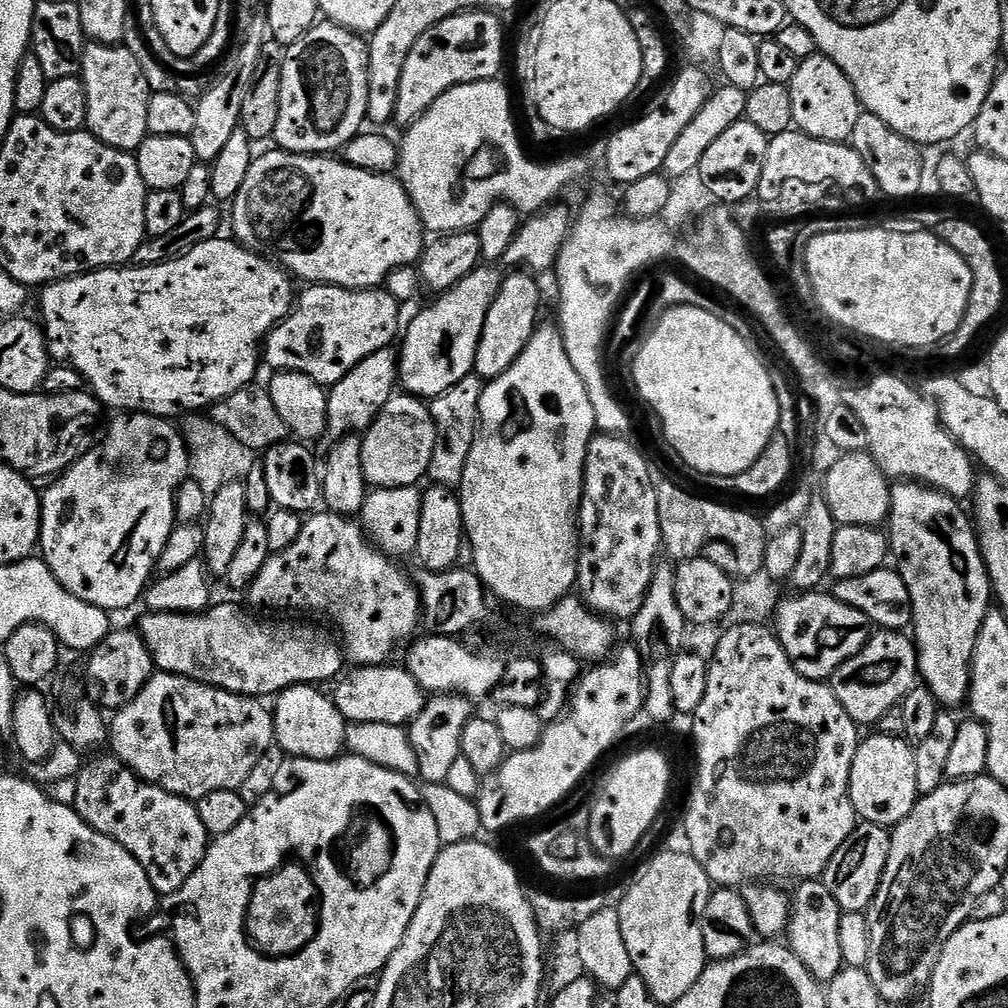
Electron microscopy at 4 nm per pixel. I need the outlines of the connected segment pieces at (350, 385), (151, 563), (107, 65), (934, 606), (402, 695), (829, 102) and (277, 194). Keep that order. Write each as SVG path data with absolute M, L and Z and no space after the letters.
M389 346L362 358L350 374L346 374L337 384L327 389L328 394L328 431L329 441L341 440L349 434L363 434L376 420L376 415L390 402L397 391L400 378L400 358L395 347Z
M143 414L117 417L95 446L59 473L48 489L43 489L38 545L39 551L44 551L42 559L54 578L58 578L74 598L82 598L82 602L90 602L90 606L98 606L109 614L117 614L135 600L137 603L153 579L166 539L164 472L187 473L190 461L190 449L175 423Z
M89 43L84 50L82 79L86 90L87 131L106 142L106 146L135 153L148 136L146 110L154 91L153 85L148 84L138 59L123 46Z
M896 482L891 485L892 493L890 494L891 512L888 514L886 521L886 535L890 541L890 556L894 561L894 567L899 572L902 582L906 582L906 590L910 590L910 602L912 603L912 622L910 625L911 635L914 637L916 645L916 666L918 669L919 679L925 688L932 692L934 699L940 706L952 706L948 704L963 705L968 698L968 688L972 684L972 655L974 654L974 642L978 638L978 630L982 630L982 622L986 614L990 611L990 605L994 600L992 591L992 579L988 577L988 567L984 564L984 559L980 553L980 542L976 534L973 521L966 513L960 509L961 501L946 492L928 487L927 484L917 482Z
M356 666L351 669L352 673L349 671L335 685L335 687L337 686L336 692L334 691L336 708L344 716L348 724L390 722L391 724L408 726L418 718L418 714L422 714L426 703L424 689L418 686L418 682L409 674L407 667L392 667L362 668Z
M814 55L800 62L798 74L794 74L791 85L792 105L794 106L793 125L801 128L816 142L847 141L861 114L860 99L846 74L842 74L835 62L828 56Z
M271 150L265 156L257 155L252 161L246 180L242 183L241 189L231 201L232 207L232 232L231 235L243 247L251 248L265 256L269 260L280 265L287 270L293 277L308 280L309 285L332 284L335 288L380 288L387 281L392 272L408 265L415 265L423 256L426 247L426 229L420 220L418 210L412 205L412 199L404 185L400 183L395 175L383 172L367 172L358 170L354 166L344 163L343 159L333 158L328 154L313 154L301 156L298 152L282 152Z

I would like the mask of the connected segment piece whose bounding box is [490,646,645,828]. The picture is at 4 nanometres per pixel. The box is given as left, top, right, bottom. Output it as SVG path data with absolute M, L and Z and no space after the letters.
M637 647L619 648L615 649L614 655L607 662L600 662L589 667L592 669L585 676L583 673L579 677L567 701L566 711L559 719L545 727L540 741L525 752L512 752L505 759L504 765L490 777L490 784L496 787L496 824L498 827L508 828L511 824L532 820L535 816L550 811L559 800L566 799L579 786L580 779L599 762L600 755L623 734L624 727L636 715L641 715L645 700L644 661L641 660Z

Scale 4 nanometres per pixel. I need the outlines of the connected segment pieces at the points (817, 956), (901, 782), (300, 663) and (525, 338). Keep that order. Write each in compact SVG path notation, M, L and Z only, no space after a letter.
M823 879L806 880L795 885L796 893L790 896L790 919L786 929L787 947L810 970L815 980L827 982L833 980L844 969L845 962L842 958L842 946L840 945L839 927L841 909L830 894L830 890L824 885Z
M865 735L854 754L854 766L850 770L850 798L857 817L865 824L881 824L889 830L903 822L914 810L918 799L918 782L914 778L914 748L899 736Z
M216 602L203 614L153 612L145 617L138 625L138 631L144 638L144 645L150 650L153 665L159 671L173 672L187 680L197 680L199 684L237 692L239 696L275 697L296 684L312 686L320 682L316 680L335 681L346 668L346 656L341 645L337 641L336 645L326 633L319 632L316 628L295 628L292 624L267 624L264 620L255 620L250 613L243 612L236 604Z
M512 270L508 273L503 277L497 296L493 299L478 342L474 372L484 382L498 378L506 370L510 370L518 354L522 354L526 342L530 342L530 338L536 333L541 319L540 288L535 280L537 277L524 270Z

